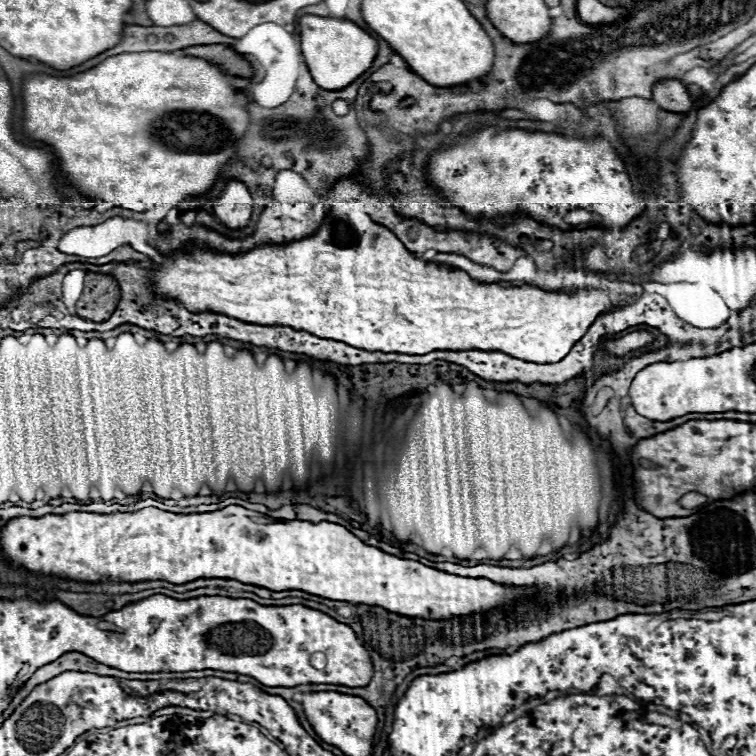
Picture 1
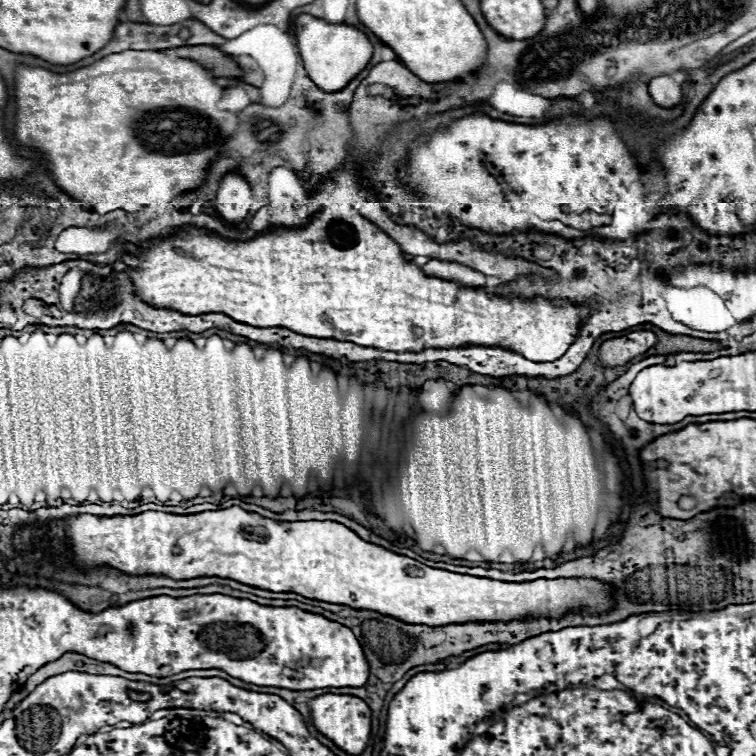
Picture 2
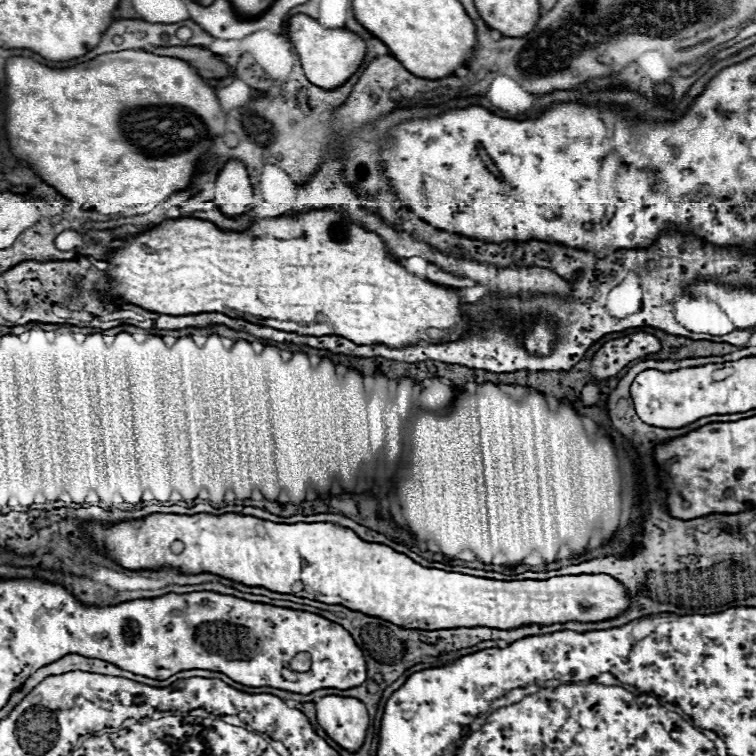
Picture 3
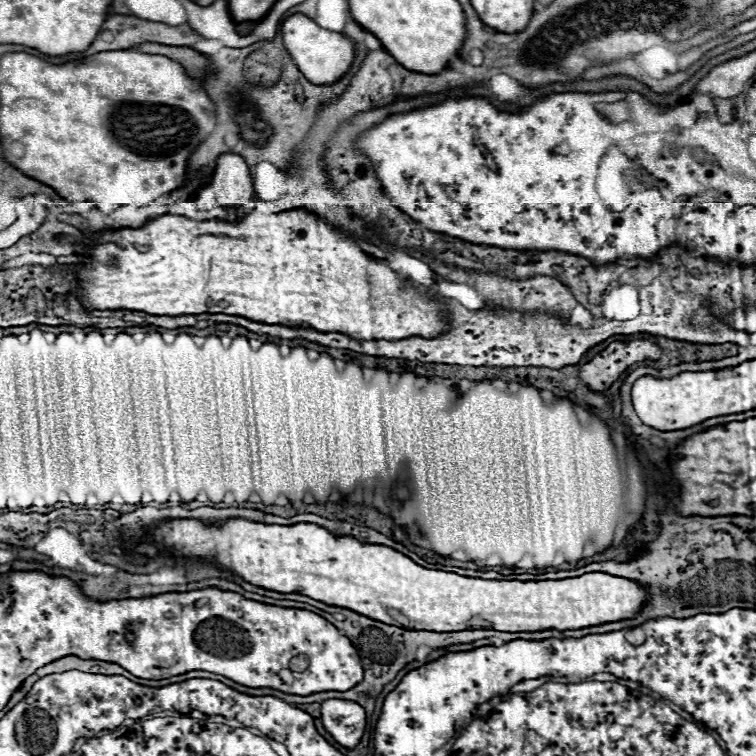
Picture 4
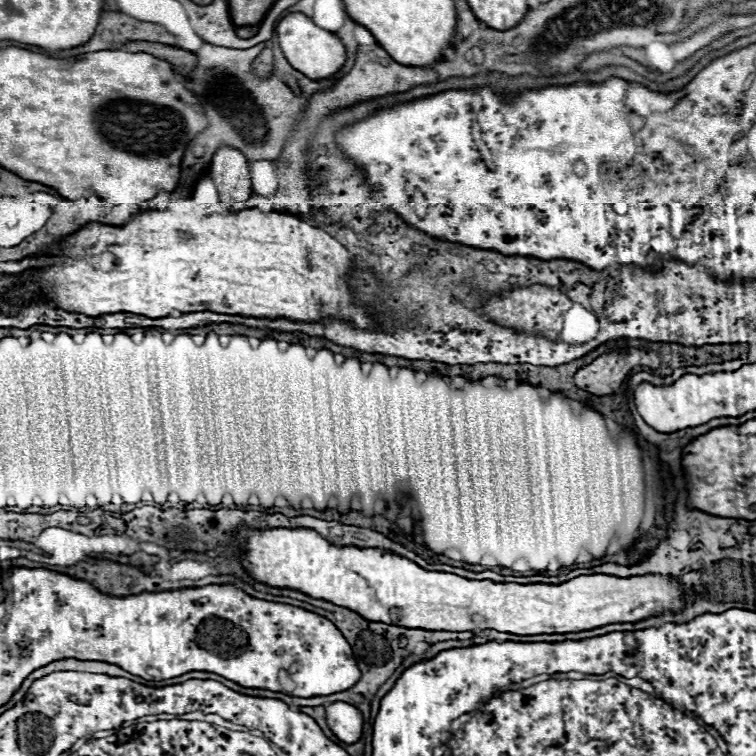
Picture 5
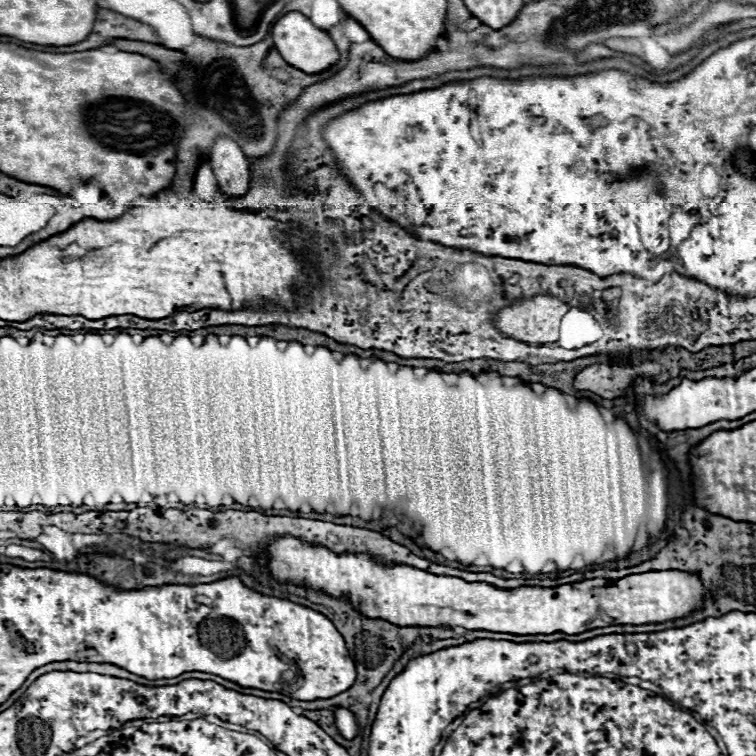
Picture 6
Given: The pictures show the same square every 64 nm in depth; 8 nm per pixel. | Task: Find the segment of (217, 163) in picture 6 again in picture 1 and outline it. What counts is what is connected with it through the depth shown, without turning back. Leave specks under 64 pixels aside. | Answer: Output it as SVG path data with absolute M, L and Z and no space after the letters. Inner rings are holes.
M230 180L220 196L220 200L212 202L216 218L230 230L246 228L252 218L254 202L250 198L248 188L242 182Z

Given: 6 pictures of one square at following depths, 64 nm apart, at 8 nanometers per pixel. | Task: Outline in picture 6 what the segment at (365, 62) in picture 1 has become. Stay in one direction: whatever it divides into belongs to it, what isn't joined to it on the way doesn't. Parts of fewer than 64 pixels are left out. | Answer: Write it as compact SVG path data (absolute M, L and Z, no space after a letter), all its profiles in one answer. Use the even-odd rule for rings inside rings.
M288 12L284 14L272 28L272 40L276 50L284 56L284 60L288 60L288 64L292 64L294 68L300 68L302 72L308 74L320 74L328 68L332 68L338 60L340 60L340 52L334 44L334 40L320 28L316 28L310 18L306 18L300 12Z

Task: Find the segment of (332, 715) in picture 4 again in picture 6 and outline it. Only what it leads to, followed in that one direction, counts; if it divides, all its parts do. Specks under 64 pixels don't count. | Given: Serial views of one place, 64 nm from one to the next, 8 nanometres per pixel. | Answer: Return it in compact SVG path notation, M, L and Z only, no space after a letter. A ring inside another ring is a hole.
M342 706L334 708L334 724L342 738L354 740L358 736L358 720L356 720L354 712L350 712L348 708L342 708Z

